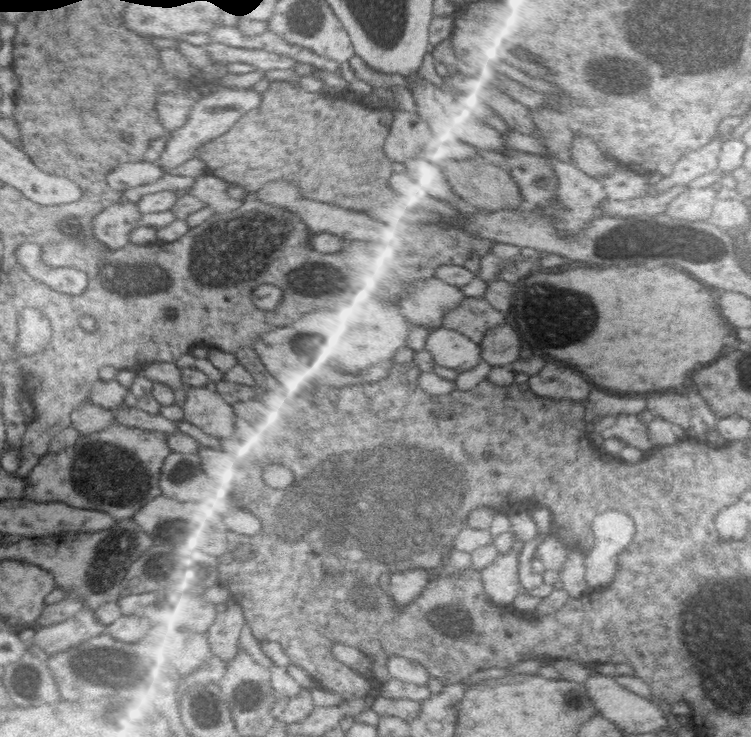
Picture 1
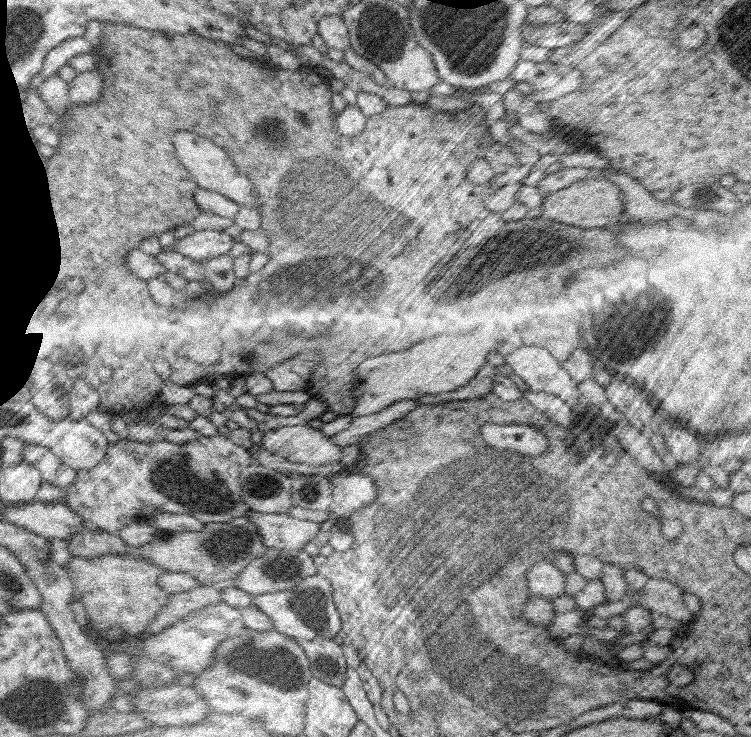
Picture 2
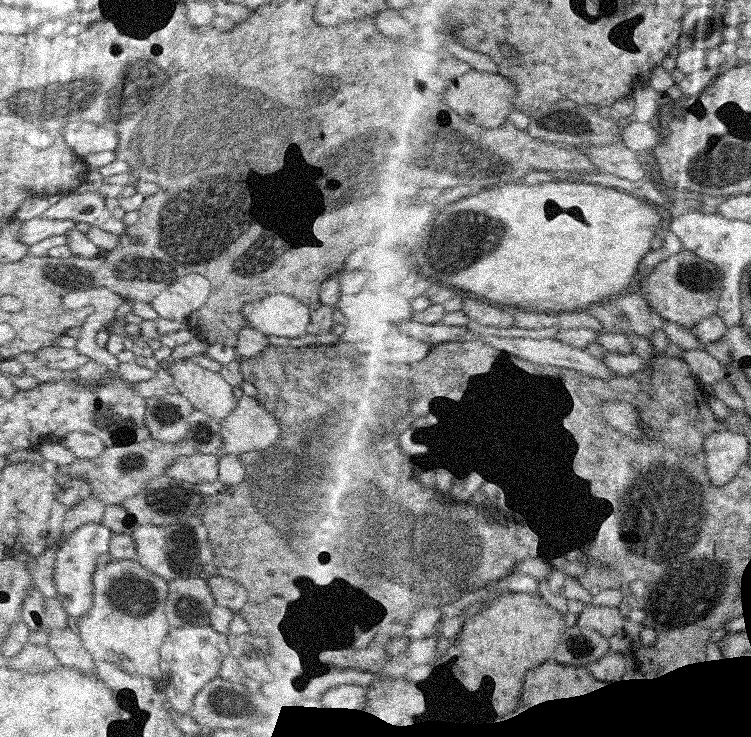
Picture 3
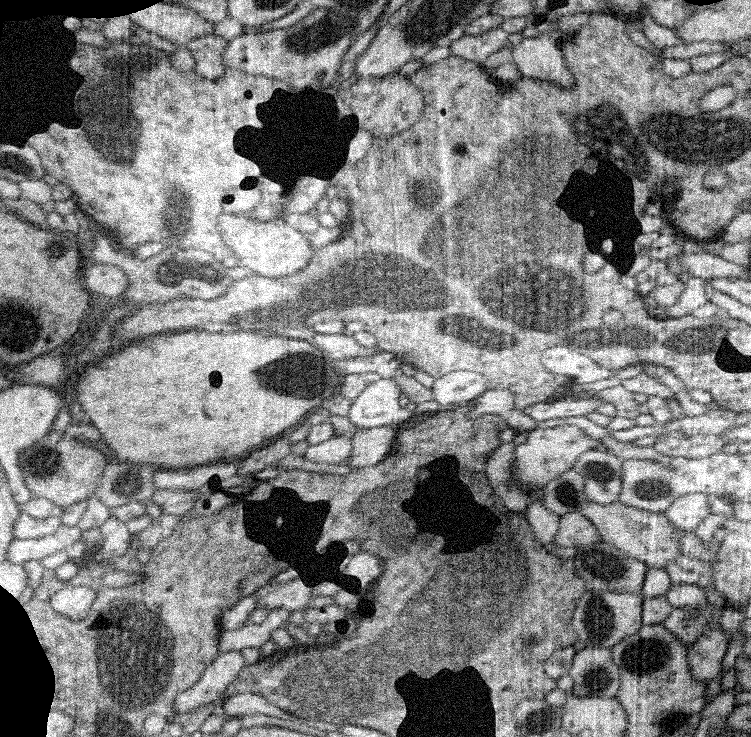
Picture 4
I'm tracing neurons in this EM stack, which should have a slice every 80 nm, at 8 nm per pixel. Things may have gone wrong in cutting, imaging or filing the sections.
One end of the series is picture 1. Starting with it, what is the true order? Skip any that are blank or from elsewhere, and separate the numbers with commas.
1, 2, 3, 4

